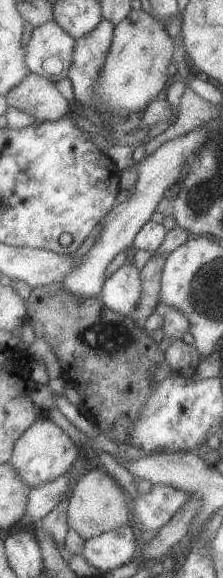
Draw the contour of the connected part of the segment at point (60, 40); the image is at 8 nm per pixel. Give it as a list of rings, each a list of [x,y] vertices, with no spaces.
[[[55,19],[33,29],[26,63],[31,72],[58,83],[69,74],[77,39]]]

